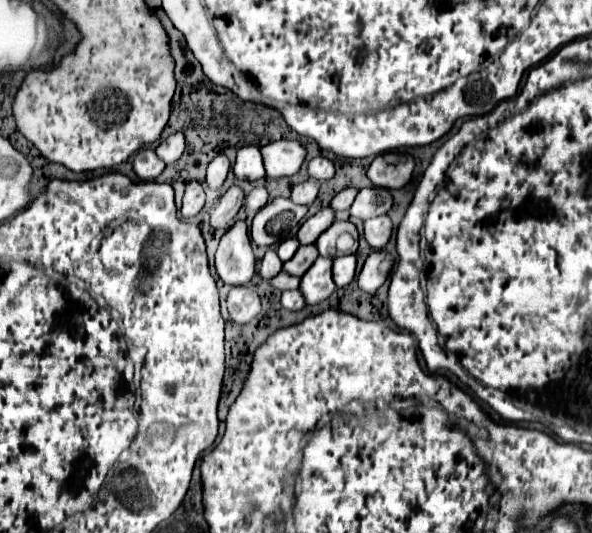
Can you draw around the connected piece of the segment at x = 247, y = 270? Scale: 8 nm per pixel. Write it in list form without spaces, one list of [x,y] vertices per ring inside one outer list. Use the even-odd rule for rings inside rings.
[[[244,221],[224,233],[216,251],[216,273],[228,285],[246,285],[254,275],[254,253]]]

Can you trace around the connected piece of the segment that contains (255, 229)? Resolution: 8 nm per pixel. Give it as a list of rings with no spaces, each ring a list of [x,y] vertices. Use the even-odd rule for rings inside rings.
[[[276,197],[262,207],[252,221],[252,241],[258,247],[270,247],[288,237],[290,229],[296,227],[306,215],[308,207],[292,205],[292,201]]]

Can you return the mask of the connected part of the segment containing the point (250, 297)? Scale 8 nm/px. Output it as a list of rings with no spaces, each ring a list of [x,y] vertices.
[[[232,287],[228,293],[228,313],[232,321],[244,325],[260,313],[260,297],[250,287]]]

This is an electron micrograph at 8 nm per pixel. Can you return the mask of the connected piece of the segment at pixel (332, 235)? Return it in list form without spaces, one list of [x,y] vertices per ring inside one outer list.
[[[334,221],[316,241],[318,255],[328,257],[328,259],[336,259],[340,255],[338,253],[338,237],[344,235],[344,233],[350,233],[354,237],[354,245],[346,253],[354,253],[356,251],[356,235],[358,235],[356,227],[350,221]]]

